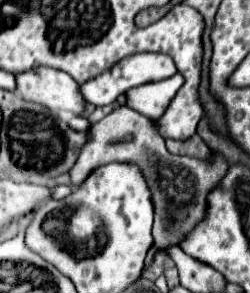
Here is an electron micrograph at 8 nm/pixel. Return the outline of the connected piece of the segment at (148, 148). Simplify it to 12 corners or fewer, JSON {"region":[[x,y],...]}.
{"region":[[126,105],[94,123],[70,169],[140,165],[154,193],[154,245],[178,245],[204,219],[228,171],[168,153],[156,125]]}

